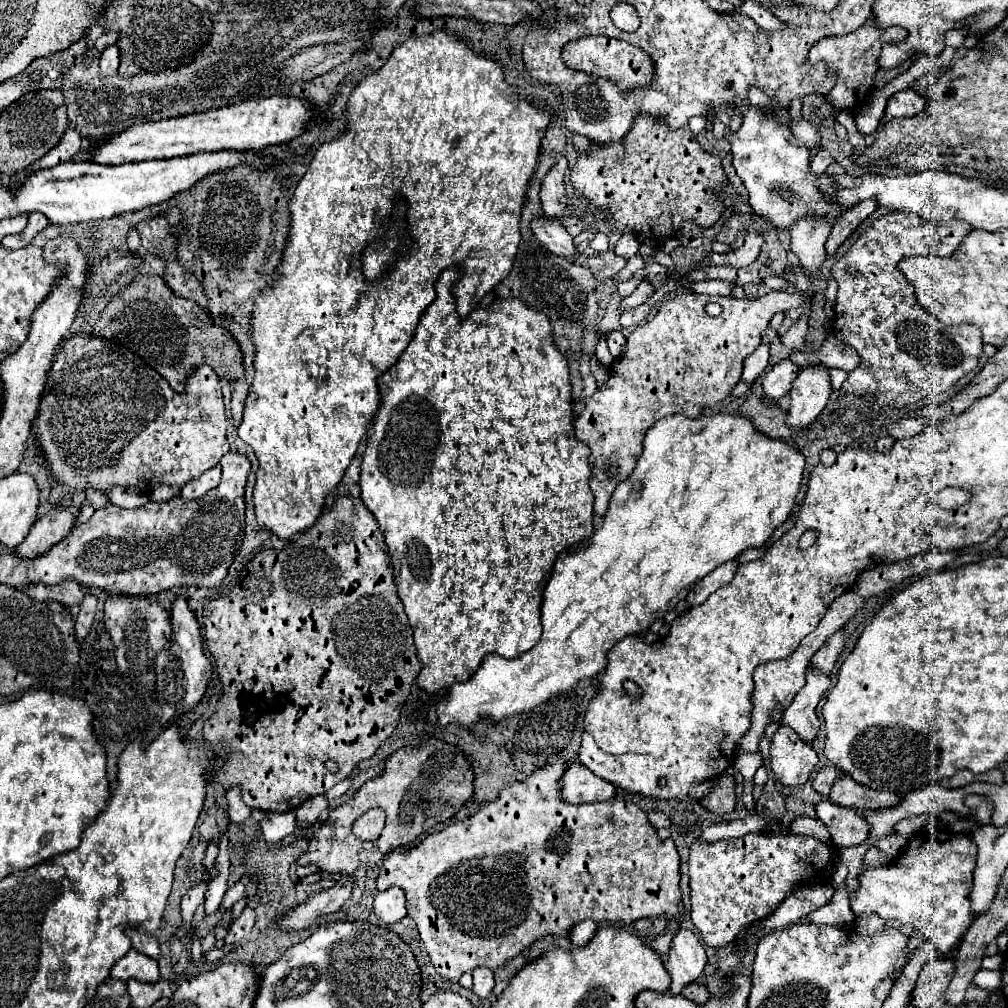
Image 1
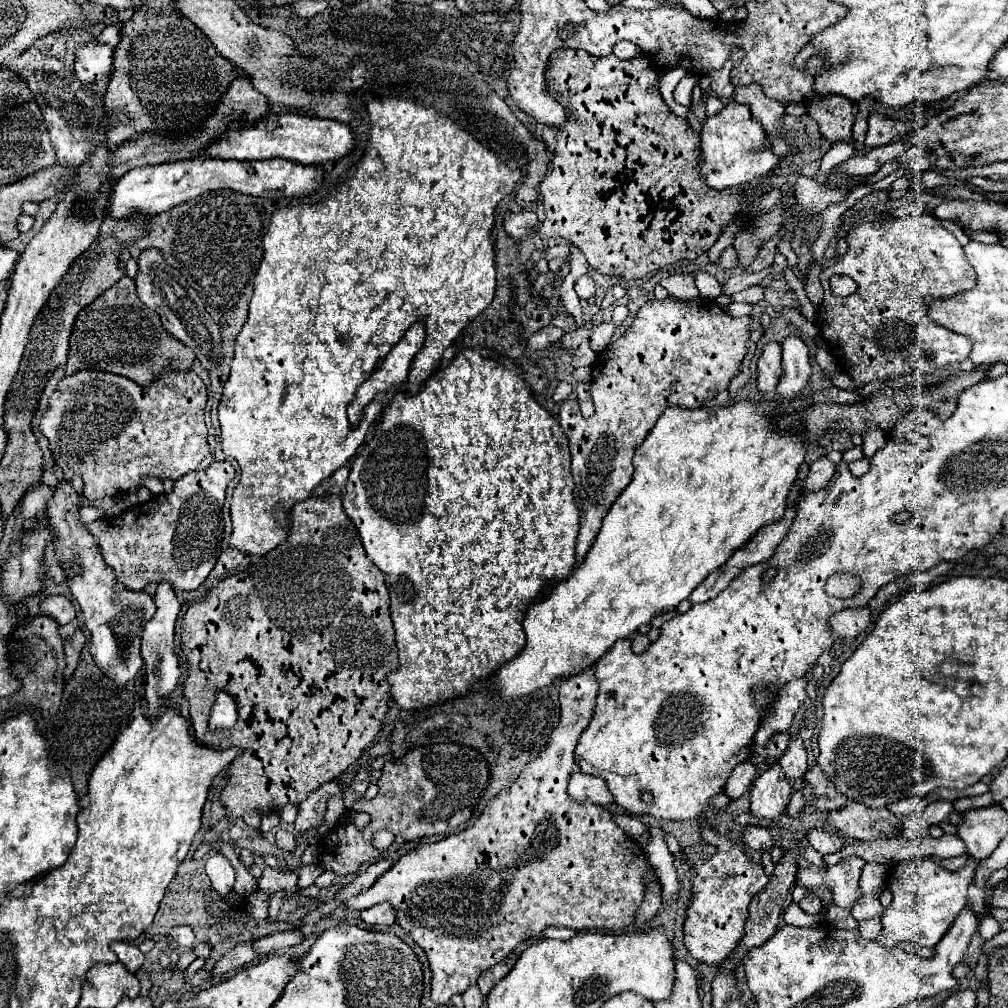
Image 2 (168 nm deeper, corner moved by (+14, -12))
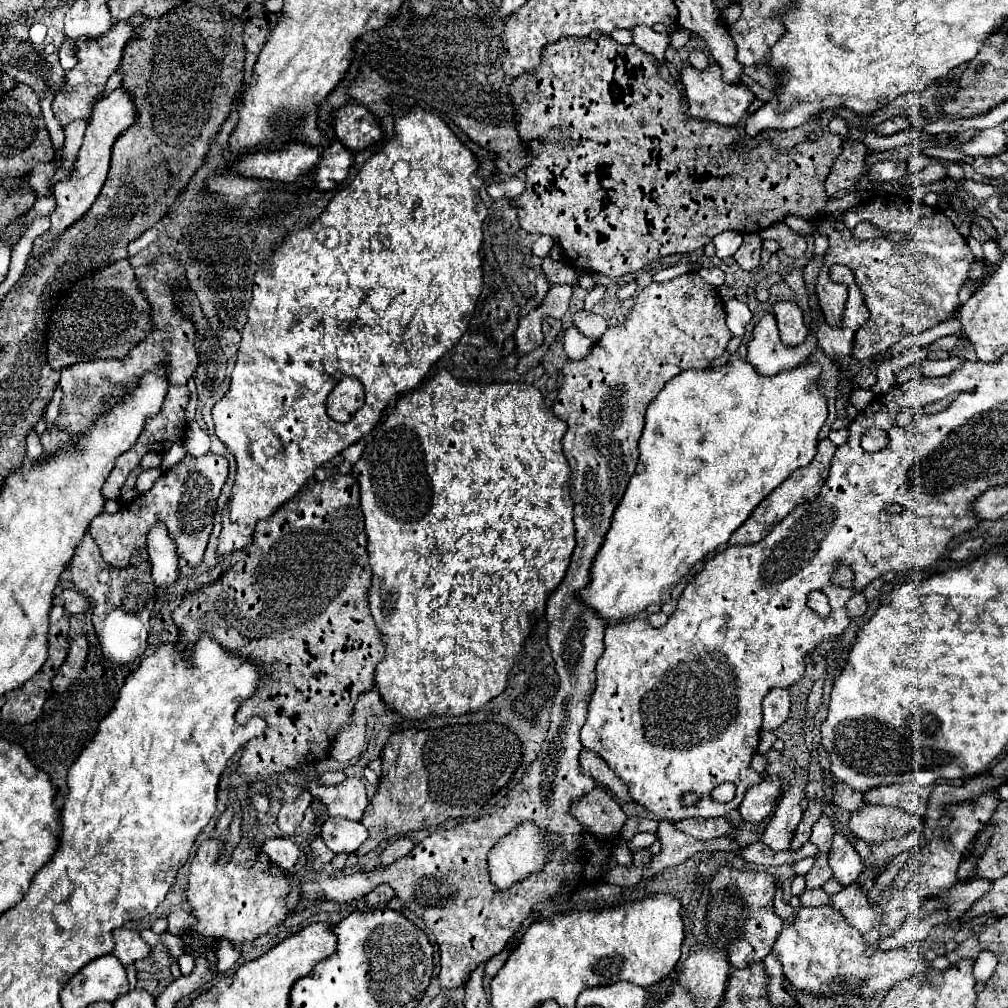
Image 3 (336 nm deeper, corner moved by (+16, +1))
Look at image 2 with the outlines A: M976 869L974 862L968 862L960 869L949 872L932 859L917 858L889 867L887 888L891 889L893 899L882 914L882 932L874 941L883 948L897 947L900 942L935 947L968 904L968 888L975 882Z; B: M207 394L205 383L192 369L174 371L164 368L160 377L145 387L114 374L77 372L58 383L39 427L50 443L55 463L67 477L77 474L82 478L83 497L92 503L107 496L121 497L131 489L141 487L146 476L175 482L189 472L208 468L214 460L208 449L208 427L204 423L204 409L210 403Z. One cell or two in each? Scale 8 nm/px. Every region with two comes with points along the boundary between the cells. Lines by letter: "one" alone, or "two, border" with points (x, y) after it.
A: one
B: one

